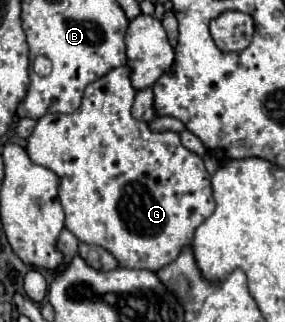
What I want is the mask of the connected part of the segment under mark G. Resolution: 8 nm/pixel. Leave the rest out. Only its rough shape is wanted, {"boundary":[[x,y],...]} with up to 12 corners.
{"boundary":[[129,66],[27,138],[65,226],[157,272],[213,214],[171,130],[131,116]]}

